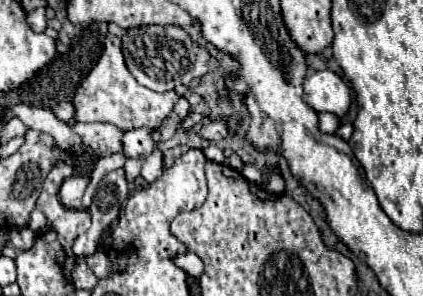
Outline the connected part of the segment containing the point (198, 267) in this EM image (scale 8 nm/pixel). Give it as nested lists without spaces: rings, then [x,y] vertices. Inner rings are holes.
[[[188,252],[188,254],[184,254],[184,256],[178,256],[176,258],[176,264],[180,266],[180,268],[184,268],[190,276],[194,276],[194,278],[200,278],[202,274],[204,274],[204,262],[196,256],[196,254],[192,254],[192,252]]]

